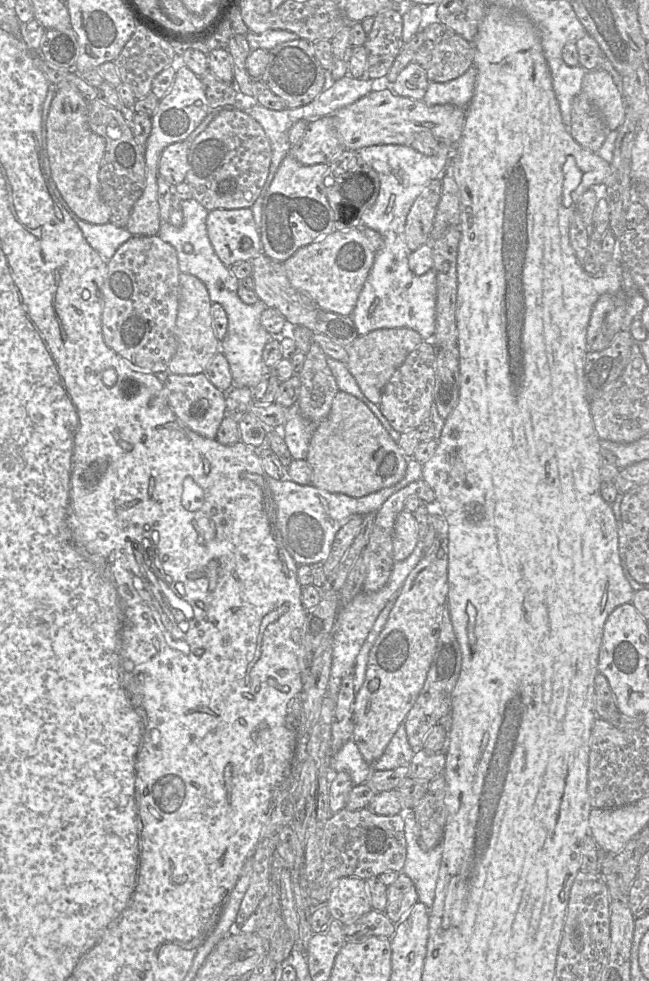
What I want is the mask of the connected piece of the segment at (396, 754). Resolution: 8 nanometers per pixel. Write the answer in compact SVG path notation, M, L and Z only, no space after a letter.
M404 724L400 725L382 756L372 764L375 770L391 770L409 765L415 751L408 742Z

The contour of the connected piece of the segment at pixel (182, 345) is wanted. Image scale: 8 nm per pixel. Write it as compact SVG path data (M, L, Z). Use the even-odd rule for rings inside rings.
M179 274L180 301L176 319L177 350L171 359L168 371L177 375L203 373L217 352L220 342L212 326L212 302L205 284L196 276Z

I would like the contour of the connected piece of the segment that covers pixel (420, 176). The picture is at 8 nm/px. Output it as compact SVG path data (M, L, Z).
M440 143L440 149L434 156L426 156L411 146L396 144L380 144L356 150L362 159L378 174L380 187L379 194L372 205L361 218L361 227L368 227L379 232L384 245L376 252L373 265L363 284L355 308L351 317L355 324L358 335L367 334L381 328L405 327L417 331L424 341L432 341L436 327L436 274L433 269L421 276L416 276L408 265L410 251L405 240L405 223L407 215L416 198L424 187L436 179L446 165L451 164L450 146Z

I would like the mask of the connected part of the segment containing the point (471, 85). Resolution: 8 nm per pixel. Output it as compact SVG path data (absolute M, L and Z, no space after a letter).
M475 65L461 76L449 82L429 82L423 101L429 105L452 104L466 108L476 85L478 69Z

